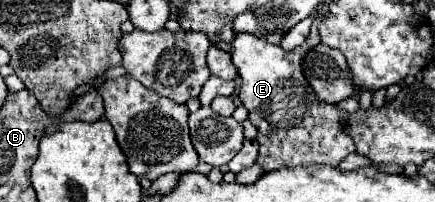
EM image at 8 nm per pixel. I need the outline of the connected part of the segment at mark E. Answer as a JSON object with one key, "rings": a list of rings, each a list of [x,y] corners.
{"rings":[[[238,32],[232,40],[230,56],[242,78],[240,100],[250,112],[248,120],[258,128],[260,154],[256,164],[266,170],[314,164],[338,166],[348,154],[356,152],[352,136],[342,128],[348,114],[334,104],[320,104],[312,88],[308,88],[300,68],[306,52],[306,46],[284,50],[248,32]]]}

